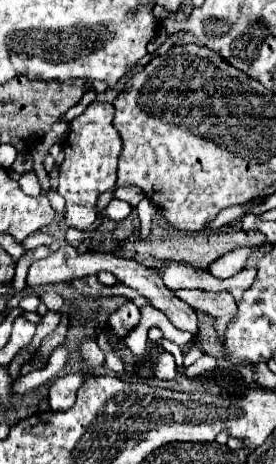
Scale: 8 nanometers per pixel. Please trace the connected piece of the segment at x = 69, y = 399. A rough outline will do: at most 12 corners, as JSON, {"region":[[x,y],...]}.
{"region":[[59,377],[49,387],[49,405],[71,407],[83,377]]}

